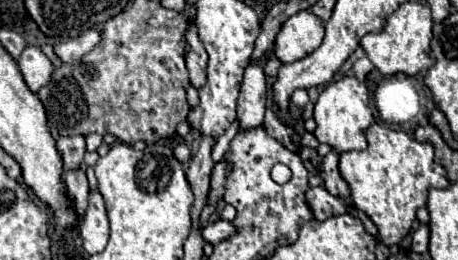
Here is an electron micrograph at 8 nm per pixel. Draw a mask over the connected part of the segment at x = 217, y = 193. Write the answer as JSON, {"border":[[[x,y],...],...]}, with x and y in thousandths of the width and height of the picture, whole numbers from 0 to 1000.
{"border":[[[483,615],[478,631],[469,631],[469,646],[465,646],[465,677],[461,677],[461,738],[456,738],[456,762],[452,762],[456,785],[469,785],[469,777],[487,754],[491,646],[496,646],[496,631],[491,631],[487,615]]]}

